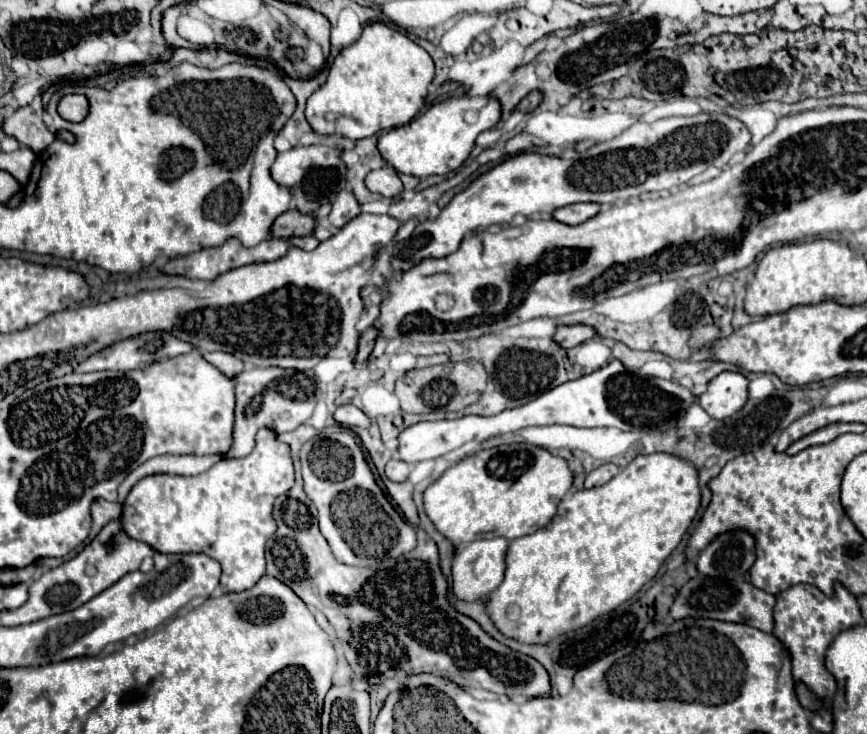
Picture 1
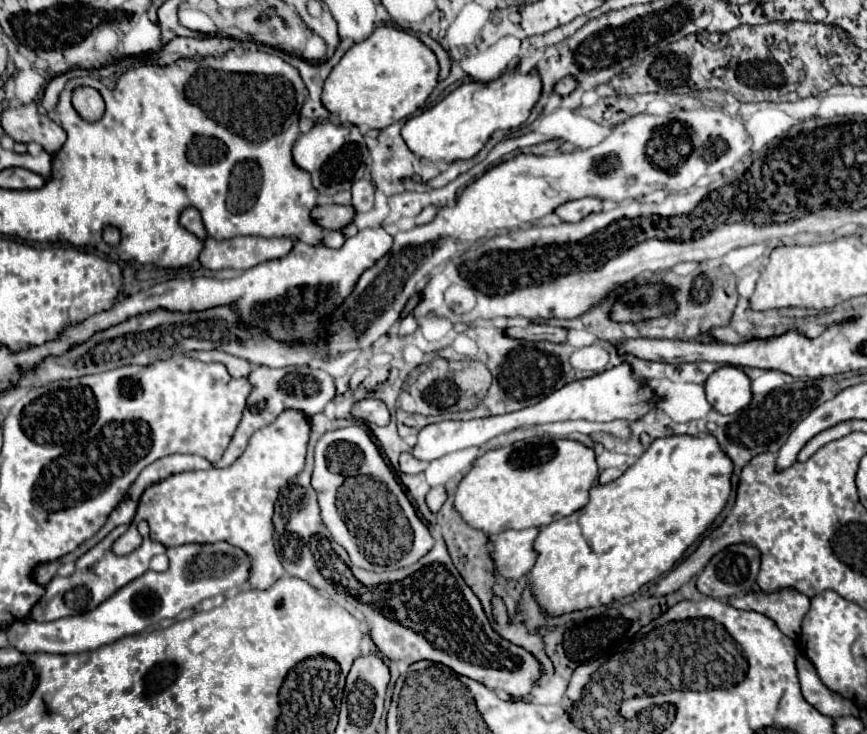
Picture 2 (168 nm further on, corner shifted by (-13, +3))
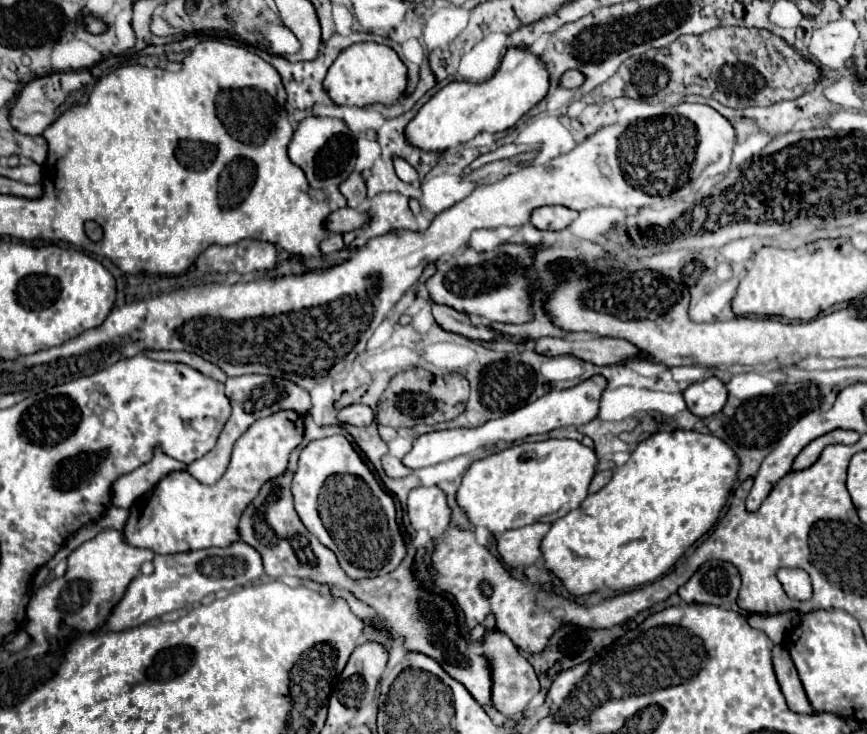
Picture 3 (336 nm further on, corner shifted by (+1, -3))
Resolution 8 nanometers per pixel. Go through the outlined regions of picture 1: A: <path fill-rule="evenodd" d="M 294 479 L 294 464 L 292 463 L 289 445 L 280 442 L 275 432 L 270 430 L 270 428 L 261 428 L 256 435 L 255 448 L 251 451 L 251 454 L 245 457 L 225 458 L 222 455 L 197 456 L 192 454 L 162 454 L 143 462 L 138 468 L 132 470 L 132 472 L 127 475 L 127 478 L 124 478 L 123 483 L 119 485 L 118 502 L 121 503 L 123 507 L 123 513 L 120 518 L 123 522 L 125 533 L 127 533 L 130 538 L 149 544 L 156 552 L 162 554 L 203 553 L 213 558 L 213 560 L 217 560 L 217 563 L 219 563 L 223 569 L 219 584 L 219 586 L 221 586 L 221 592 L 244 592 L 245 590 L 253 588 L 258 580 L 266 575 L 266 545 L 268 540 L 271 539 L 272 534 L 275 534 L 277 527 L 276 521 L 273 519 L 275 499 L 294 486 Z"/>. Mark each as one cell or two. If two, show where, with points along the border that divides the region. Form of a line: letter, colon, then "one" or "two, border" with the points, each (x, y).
A: two, border (222, 457), (204, 471), (193, 475), (168, 473), (145, 475), (128, 492), (122, 504)

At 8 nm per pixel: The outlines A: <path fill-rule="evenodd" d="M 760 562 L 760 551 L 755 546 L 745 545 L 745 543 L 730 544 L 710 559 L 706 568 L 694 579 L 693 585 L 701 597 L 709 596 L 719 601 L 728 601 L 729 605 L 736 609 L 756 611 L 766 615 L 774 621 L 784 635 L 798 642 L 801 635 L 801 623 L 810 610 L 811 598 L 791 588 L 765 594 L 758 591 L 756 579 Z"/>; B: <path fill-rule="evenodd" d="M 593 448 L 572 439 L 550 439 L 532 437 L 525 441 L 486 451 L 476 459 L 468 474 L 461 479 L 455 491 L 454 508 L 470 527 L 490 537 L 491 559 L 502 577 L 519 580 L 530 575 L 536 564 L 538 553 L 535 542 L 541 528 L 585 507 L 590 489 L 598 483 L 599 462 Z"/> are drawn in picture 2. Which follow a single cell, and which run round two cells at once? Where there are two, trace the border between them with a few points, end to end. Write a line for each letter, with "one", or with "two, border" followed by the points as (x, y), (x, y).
A: two, border (757, 591), (730, 597), (727, 600)
B: two, border (540, 528), (530, 526), (506, 529), (489, 536)

